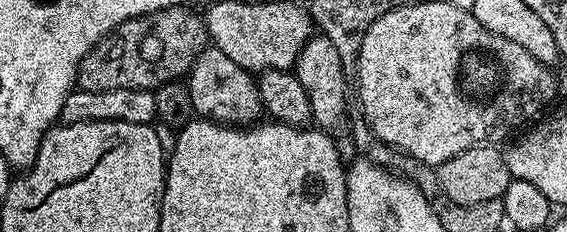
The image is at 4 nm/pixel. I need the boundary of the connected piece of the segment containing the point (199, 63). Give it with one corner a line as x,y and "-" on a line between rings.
205,46
186,76
192,110
199,118
225,125
252,125
261,118
260,94
253,72
242,69
217,47

